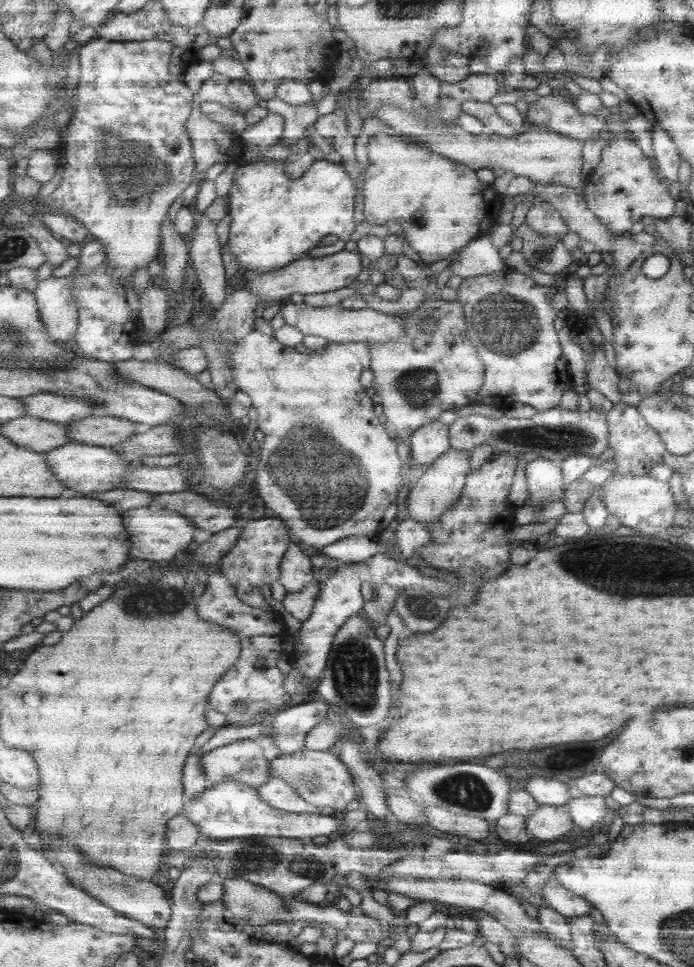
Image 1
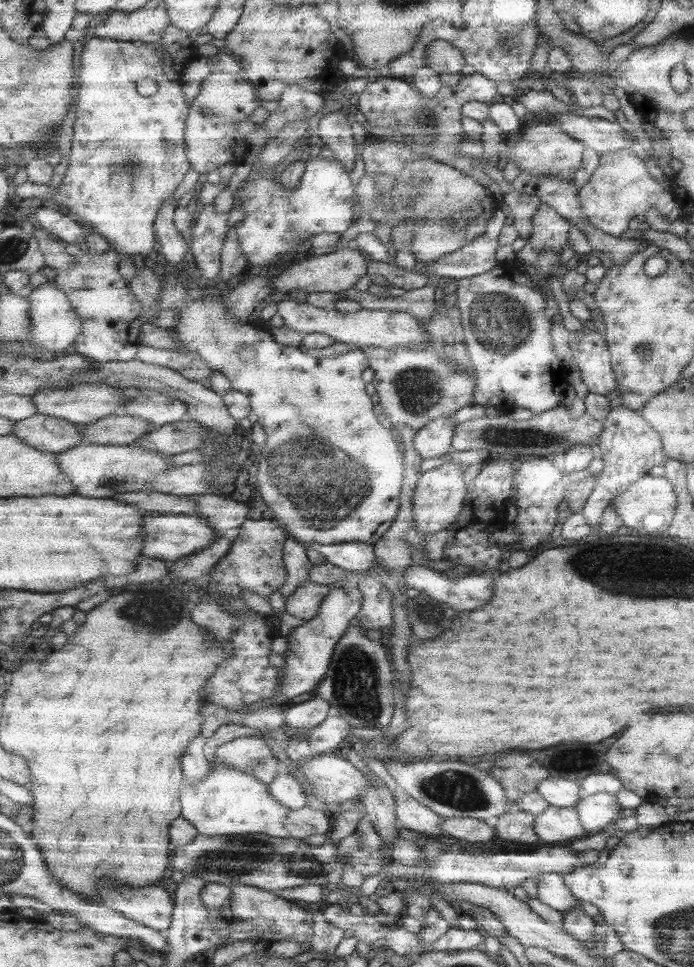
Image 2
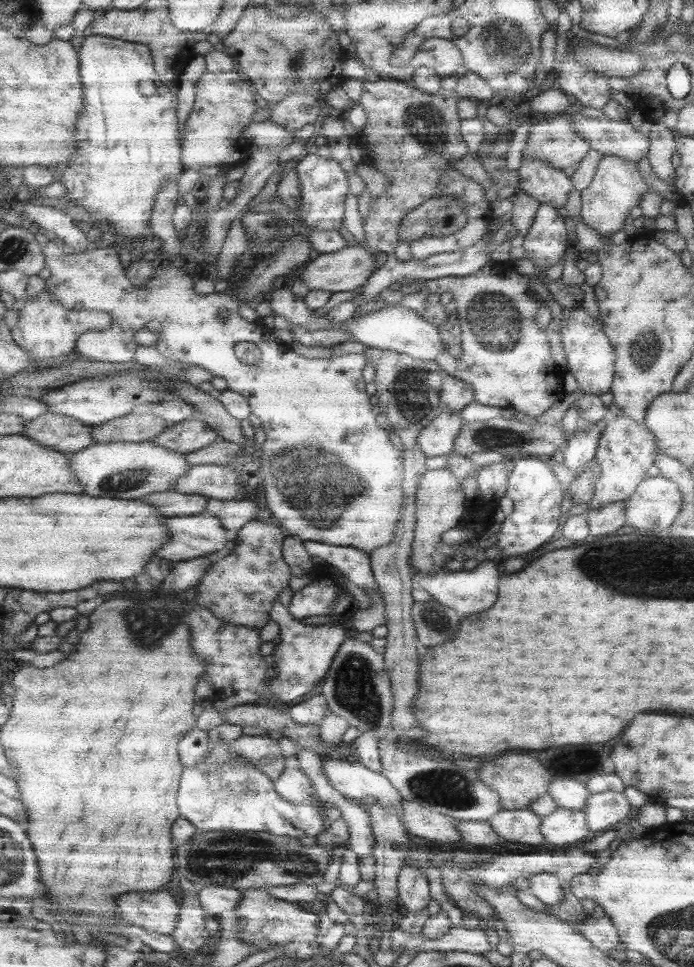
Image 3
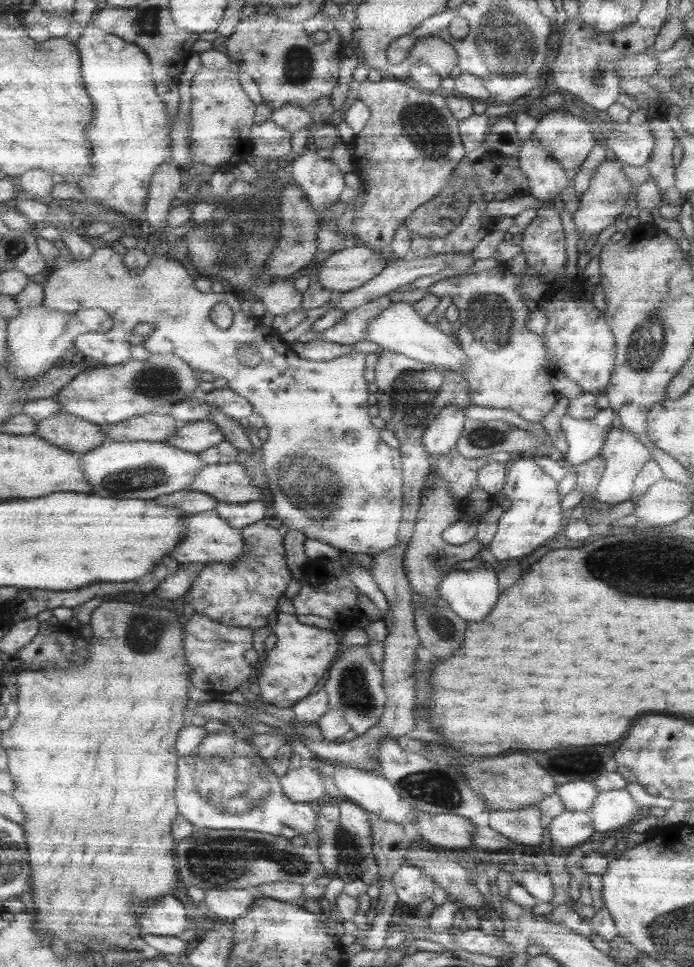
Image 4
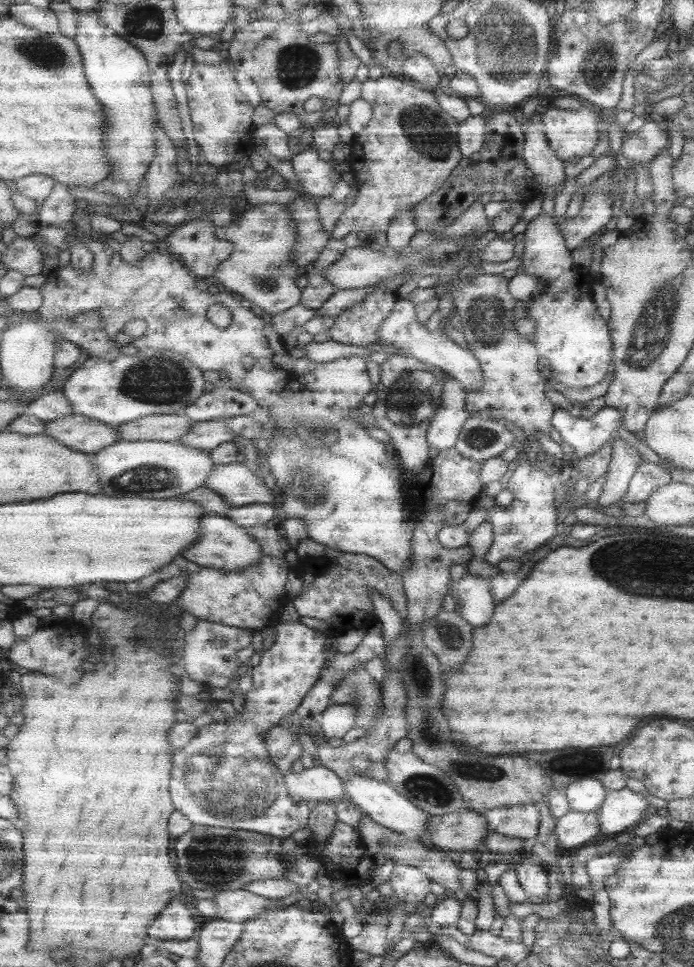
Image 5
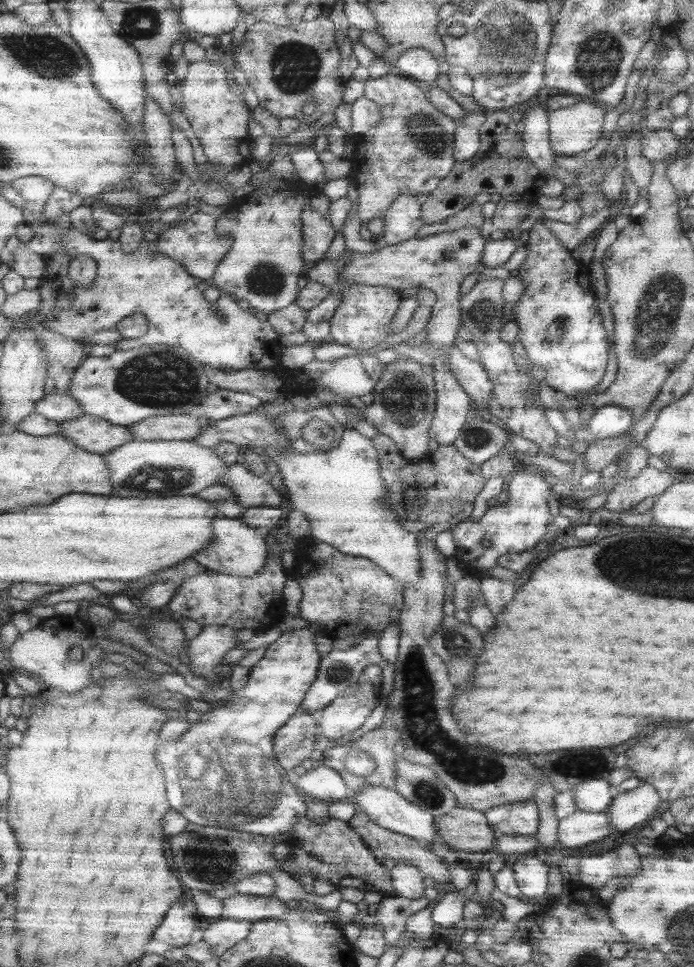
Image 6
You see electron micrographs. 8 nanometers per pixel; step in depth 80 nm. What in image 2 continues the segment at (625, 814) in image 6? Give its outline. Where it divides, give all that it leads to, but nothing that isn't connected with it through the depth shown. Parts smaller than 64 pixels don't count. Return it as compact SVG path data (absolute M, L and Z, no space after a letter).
M600 792L580 798L573 806L581 826L588 833L608 829L618 817L622 817L622 807L617 803L615 795Z

